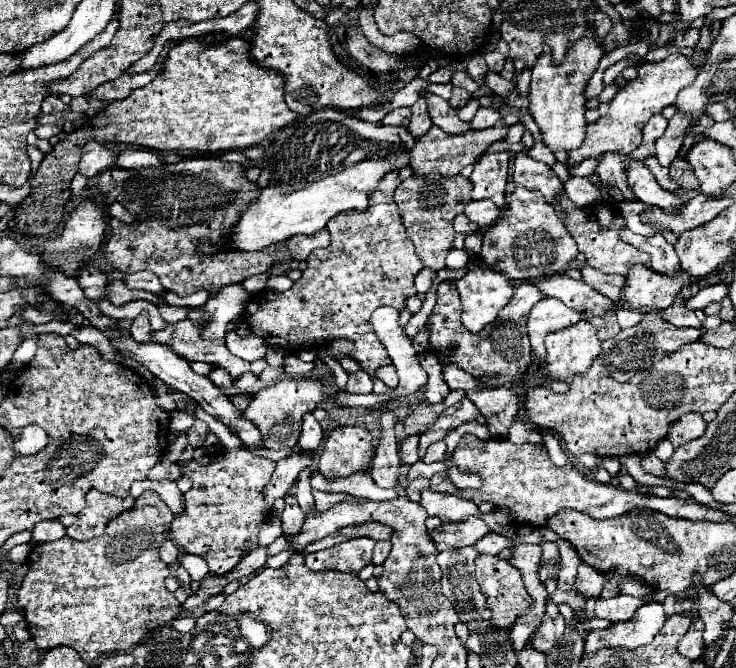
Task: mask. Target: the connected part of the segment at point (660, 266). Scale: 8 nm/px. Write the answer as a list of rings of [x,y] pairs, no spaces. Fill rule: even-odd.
[[[627,226],[619,230],[619,236],[625,238],[629,244],[633,244],[635,248],[651,254],[651,270],[657,272],[657,274],[663,274],[663,276],[675,276],[681,272],[681,266],[677,262],[677,254],[675,254],[675,248],[661,236],[661,234],[655,234],[651,238],[647,236],[639,236],[639,234],[633,234]]]

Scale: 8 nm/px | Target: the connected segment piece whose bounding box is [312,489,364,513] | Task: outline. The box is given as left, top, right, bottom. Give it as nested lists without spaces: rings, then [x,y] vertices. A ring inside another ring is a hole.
[[[312,489],[312,494],[315,500],[316,511],[322,513],[329,507],[340,501],[364,502],[364,499],[358,500],[358,497],[350,496],[345,493],[327,493],[317,489]]]

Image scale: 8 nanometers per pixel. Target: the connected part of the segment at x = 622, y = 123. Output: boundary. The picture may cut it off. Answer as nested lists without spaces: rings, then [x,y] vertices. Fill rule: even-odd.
[[[671,54],[661,62],[643,62],[637,68],[639,76],[631,80],[621,92],[615,94],[615,98],[609,104],[609,112],[601,116],[597,122],[587,126],[587,138],[577,150],[567,152],[567,166],[573,168],[579,162],[587,158],[599,158],[605,152],[615,152],[615,154],[631,154],[639,144],[641,144],[641,130],[649,122],[653,114],[659,114],[665,106],[675,104],[675,98],[681,88],[689,86],[693,78],[697,76],[699,68],[695,68],[685,56],[681,54]]]

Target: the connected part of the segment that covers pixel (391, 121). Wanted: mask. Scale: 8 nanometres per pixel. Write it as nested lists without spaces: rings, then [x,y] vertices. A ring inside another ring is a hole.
[[[397,108],[393,112],[389,112],[381,124],[383,126],[403,126],[407,128],[409,126],[409,120],[411,120],[411,108]]]

